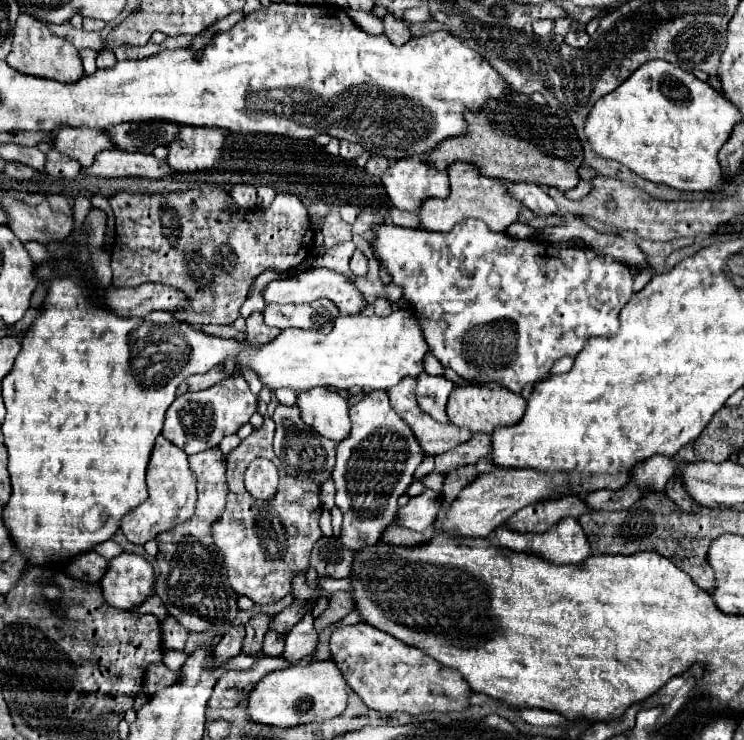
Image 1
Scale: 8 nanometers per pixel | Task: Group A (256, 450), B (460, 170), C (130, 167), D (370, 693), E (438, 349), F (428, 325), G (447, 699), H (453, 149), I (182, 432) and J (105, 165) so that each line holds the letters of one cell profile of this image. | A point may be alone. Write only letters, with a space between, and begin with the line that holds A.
A
B
C J
D G
E F
H
I

